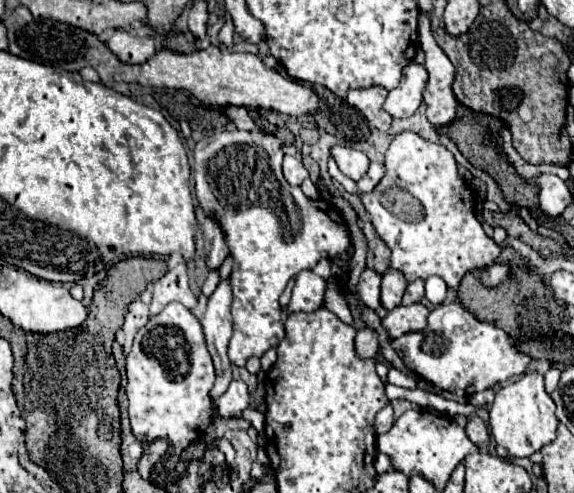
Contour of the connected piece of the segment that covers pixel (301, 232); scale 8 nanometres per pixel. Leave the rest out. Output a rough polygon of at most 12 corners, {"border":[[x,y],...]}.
{"border":[[273,134],[197,142],[199,206],[233,258],[231,364],[285,336],[285,284],[349,248]]}

